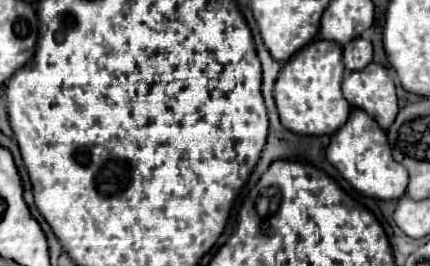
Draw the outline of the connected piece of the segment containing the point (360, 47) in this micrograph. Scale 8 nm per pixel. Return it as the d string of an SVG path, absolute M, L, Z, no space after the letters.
M358 37L344 45L344 65L348 71L358 71L372 61L372 43Z

